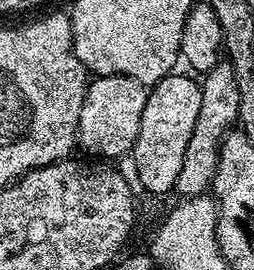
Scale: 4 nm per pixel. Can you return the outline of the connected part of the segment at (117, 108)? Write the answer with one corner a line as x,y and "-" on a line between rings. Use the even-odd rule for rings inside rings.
98,76
88,82
83,107
79,111
79,123
77,124
77,140
80,148
85,148
86,154
97,159
116,159
126,156
132,150
135,139
139,135
139,123
141,122
141,112
145,106
145,97
139,95
137,98
125,97
121,89
113,89
114,78

